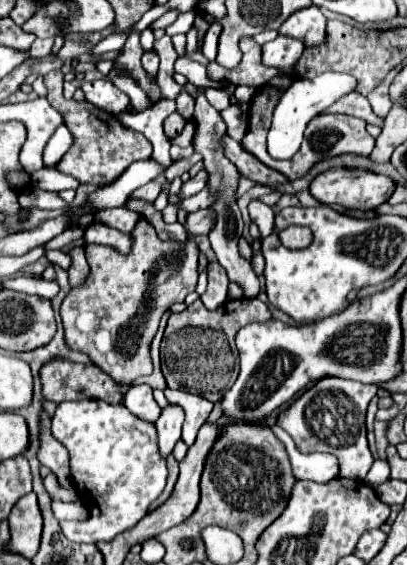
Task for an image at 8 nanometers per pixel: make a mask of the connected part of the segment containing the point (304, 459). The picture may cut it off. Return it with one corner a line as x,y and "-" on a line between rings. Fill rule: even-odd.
277,424
271,426
273,434
285,444
289,460
291,460
291,468
293,468
293,476
295,480
313,480
313,482
329,482
333,478
339,476
339,468
337,468
337,460
333,454
301,454
291,436
281,430

